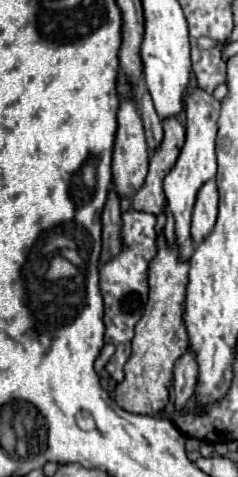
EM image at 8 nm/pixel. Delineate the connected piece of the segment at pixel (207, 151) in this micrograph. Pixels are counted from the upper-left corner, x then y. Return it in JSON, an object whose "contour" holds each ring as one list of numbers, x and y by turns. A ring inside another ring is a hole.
{"contour":[[201,88,189,90,185,98,185,116,187,116,187,134,185,134,185,144,181,148,181,154,167,174,163,188,165,196,169,202,169,210,175,218,175,236,177,236,177,254,179,260,189,262,195,250,195,244,191,240,191,214,195,206,197,192,205,182,215,178,217,174,217,160,215,160,215,136,217,136,217,114,221,110,221,102,215,100,211,94,207,94]]}

